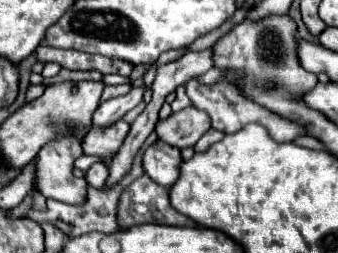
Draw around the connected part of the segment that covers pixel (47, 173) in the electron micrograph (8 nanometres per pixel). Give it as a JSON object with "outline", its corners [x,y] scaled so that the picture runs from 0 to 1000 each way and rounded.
{"outline":[[[172,542],[118,589],[107,723],[130,779],[201,810],[243,810],[243,794],[254,794],[260,723],[213,692],[213,644],[237,613],[237,557],[219,542]]]}

